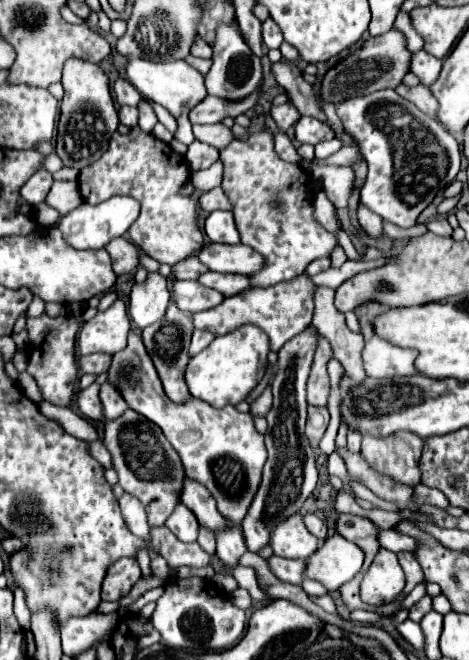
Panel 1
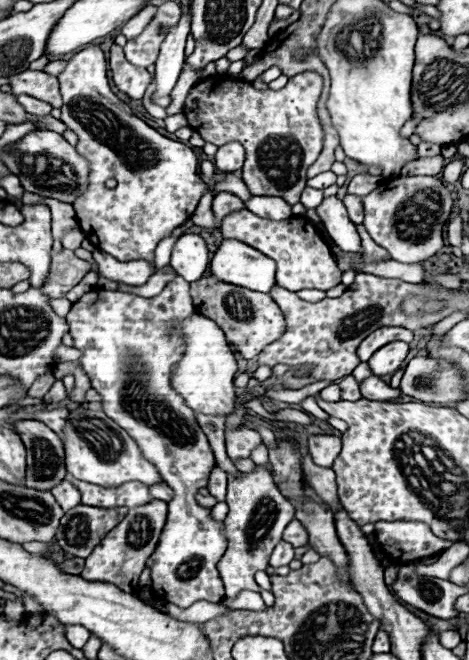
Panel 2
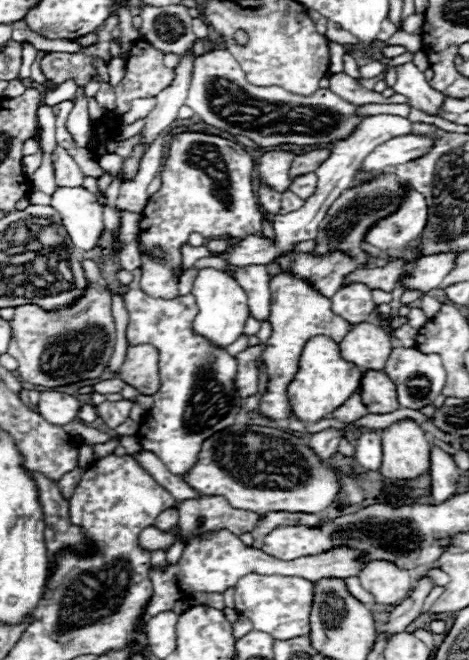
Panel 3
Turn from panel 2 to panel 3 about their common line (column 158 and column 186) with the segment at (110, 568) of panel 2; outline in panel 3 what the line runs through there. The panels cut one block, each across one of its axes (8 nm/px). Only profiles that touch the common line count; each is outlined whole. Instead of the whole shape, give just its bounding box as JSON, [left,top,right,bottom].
[178,496,260,540]

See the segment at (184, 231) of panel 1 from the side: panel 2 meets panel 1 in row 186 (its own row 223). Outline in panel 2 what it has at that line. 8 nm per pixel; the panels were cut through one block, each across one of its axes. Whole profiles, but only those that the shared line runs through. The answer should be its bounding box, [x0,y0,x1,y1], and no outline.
[58,46,208,262]

